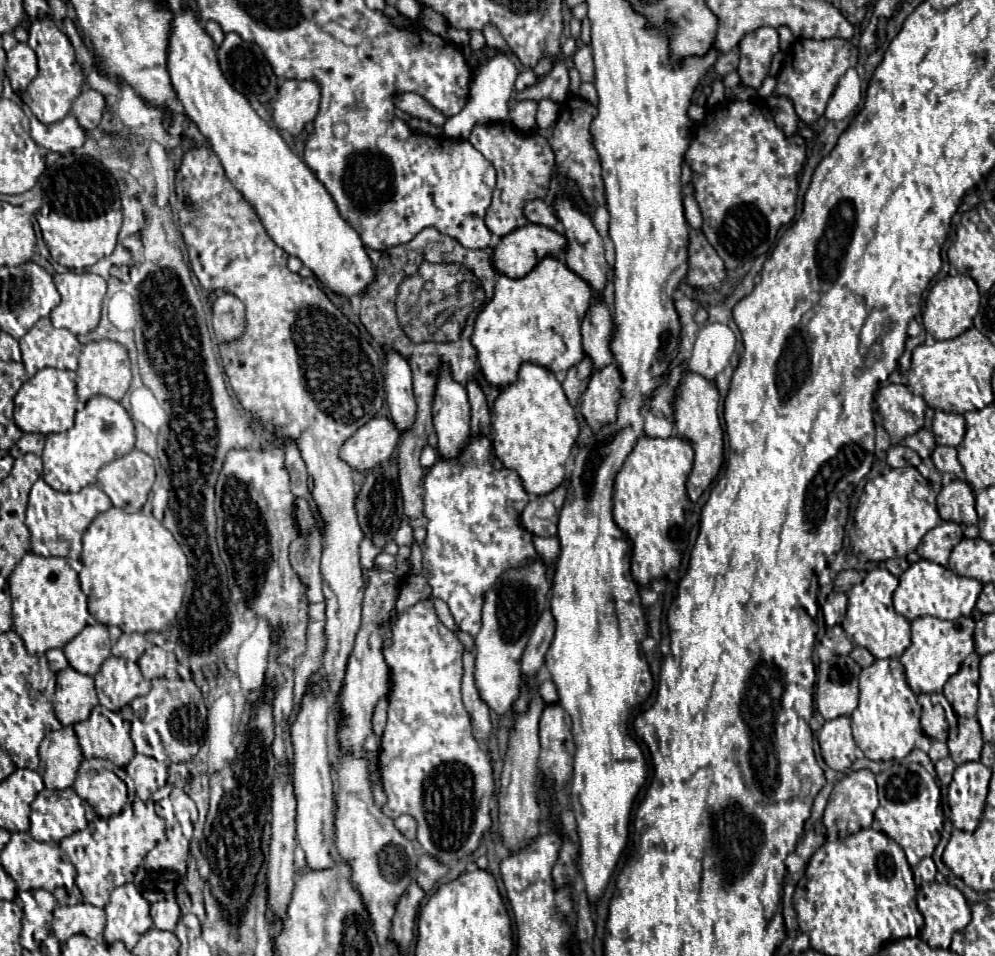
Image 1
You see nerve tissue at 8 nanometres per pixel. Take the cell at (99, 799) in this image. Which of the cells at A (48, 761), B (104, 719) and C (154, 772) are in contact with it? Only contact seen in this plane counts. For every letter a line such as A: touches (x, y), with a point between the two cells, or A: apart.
A: touches (76, 772)
B: touches (102, 758)
C: touches (123, 781)

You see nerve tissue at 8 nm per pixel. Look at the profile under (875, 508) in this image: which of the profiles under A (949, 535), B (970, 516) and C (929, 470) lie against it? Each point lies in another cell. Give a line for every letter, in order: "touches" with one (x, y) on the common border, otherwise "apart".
A: touches (926, 533)
B: touches (936, 506)
C: touches (923, 476)

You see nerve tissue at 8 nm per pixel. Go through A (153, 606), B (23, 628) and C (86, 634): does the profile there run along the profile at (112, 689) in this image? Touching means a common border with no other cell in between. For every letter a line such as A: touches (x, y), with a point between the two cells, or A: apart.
A: apart
B: apart
C: touches (102, 664)

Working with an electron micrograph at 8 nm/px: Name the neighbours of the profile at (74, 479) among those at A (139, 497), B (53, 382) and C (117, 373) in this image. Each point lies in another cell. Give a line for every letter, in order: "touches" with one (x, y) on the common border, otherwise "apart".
A: touches (110, 461)
B: touches (67, 429)
C: touches (104, 395)

